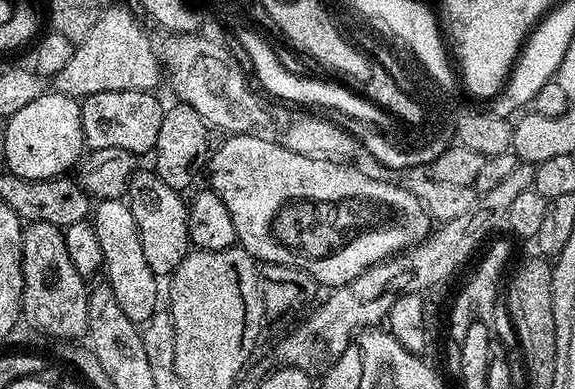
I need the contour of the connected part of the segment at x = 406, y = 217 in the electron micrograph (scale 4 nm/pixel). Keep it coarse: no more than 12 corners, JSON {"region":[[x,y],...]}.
{"region":[[229,134],[208,187],[329,290],[431,233],[408,187]]}

